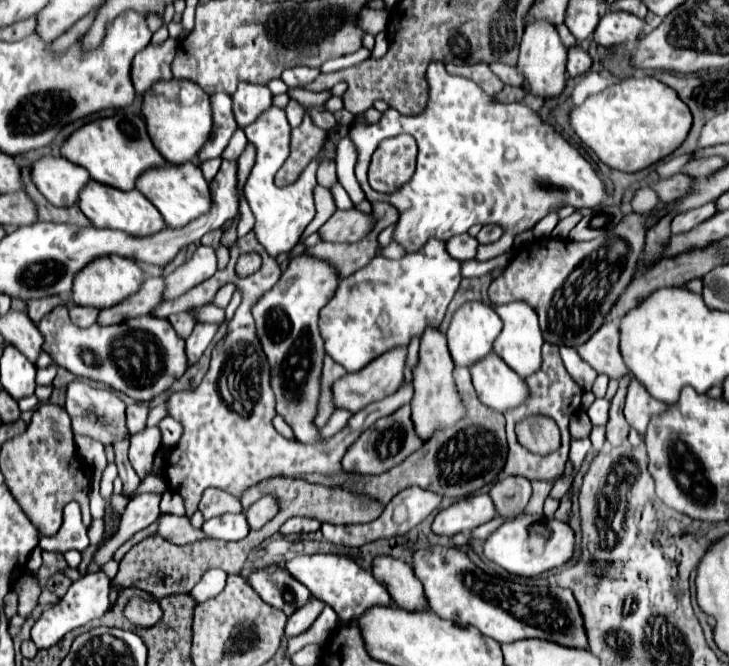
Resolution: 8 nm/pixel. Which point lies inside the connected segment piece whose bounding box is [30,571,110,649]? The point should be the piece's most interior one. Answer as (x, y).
(86, 599)

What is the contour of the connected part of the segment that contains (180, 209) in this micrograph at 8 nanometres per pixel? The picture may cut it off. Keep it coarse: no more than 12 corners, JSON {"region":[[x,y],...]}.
{"region":[[200,167],[146,169],[136,189],[168,227],[208,213],[210,189]]}

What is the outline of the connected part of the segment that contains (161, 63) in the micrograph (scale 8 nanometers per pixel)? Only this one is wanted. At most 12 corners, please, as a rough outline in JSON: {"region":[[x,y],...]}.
{"region":[[178,41],[150,43],[132,61],[132,85],[142,95],[172,79]]}

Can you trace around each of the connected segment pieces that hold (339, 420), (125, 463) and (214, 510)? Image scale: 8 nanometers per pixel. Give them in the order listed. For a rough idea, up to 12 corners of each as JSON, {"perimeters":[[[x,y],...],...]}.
{"perimeters":[[[344,409],[334,411],[320,437],[330,439],[346,425],[352,413]],[[118,441],[116,467],[122,495],[130,501],[140,485],[128,461],[128,441]],[[206,489],[198,509],[204,519],[242,513],[240,499]]]}

